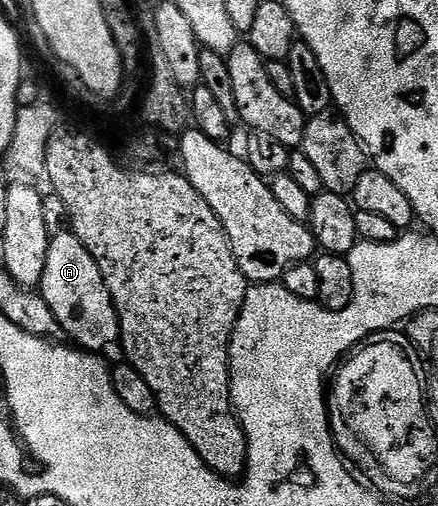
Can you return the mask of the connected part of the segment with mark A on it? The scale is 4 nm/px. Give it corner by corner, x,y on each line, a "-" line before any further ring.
68,231
51,238
45,259
41,295
53,311
64,334
72,337
74,344
83,351
103,351
120,340
119,316
105,287
105,279
89,251

